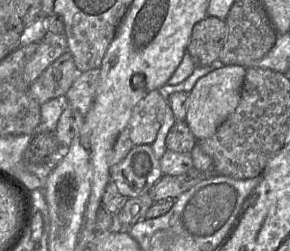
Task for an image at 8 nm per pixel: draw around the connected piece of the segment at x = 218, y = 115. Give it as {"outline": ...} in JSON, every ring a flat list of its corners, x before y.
{"outline":[[228,65,216,68,197,80,188,95,186,123,197,140,209,138,218,127,235,111,240,101,246,68]]}

